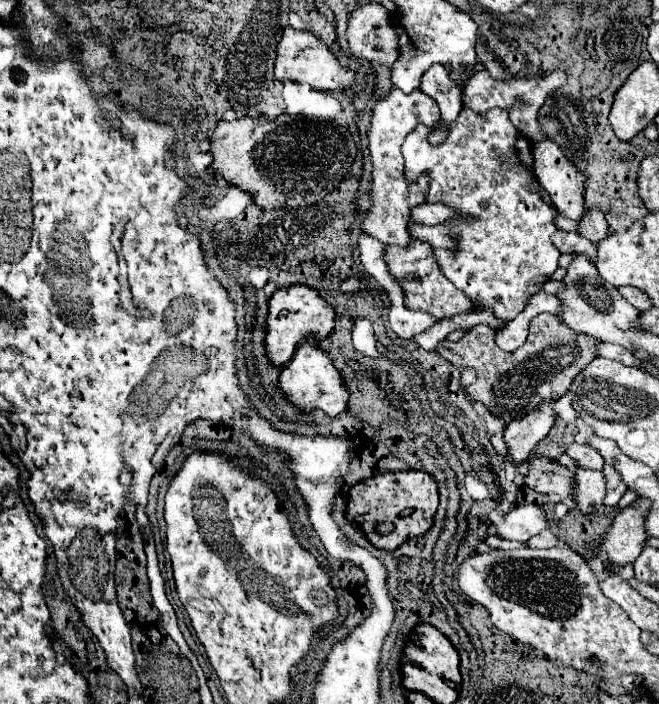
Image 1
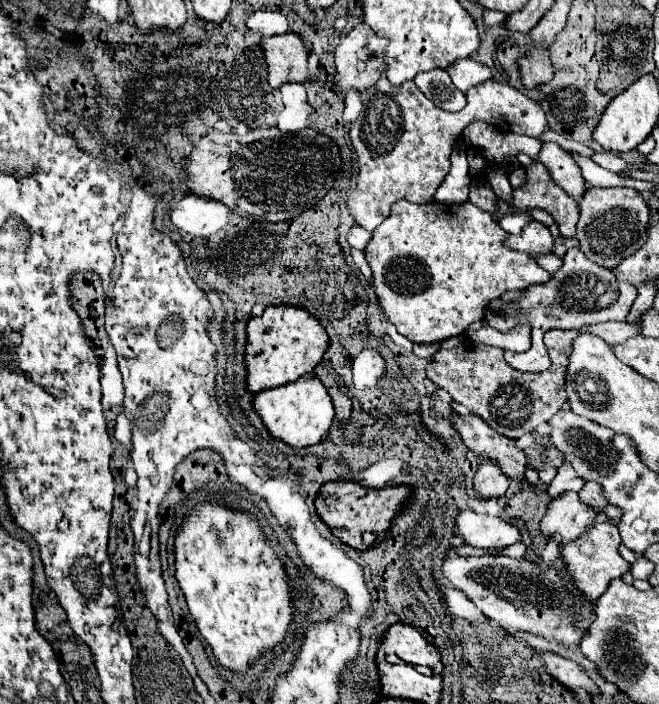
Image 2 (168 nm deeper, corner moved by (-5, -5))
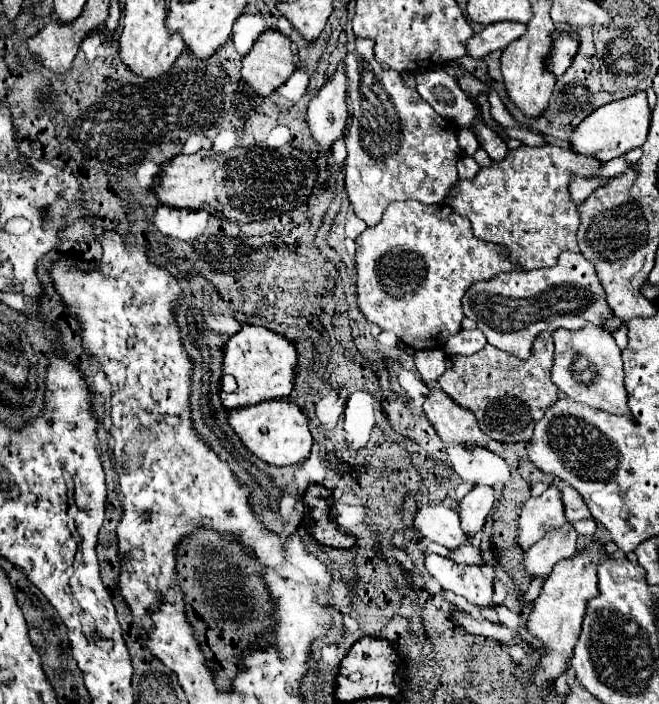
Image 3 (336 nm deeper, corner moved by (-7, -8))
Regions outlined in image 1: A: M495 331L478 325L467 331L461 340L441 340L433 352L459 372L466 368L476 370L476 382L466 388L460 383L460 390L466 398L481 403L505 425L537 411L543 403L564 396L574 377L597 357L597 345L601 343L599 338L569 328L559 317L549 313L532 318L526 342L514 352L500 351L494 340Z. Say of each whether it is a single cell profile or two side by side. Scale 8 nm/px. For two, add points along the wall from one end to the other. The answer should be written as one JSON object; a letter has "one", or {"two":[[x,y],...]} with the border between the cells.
{"A":"one"}

